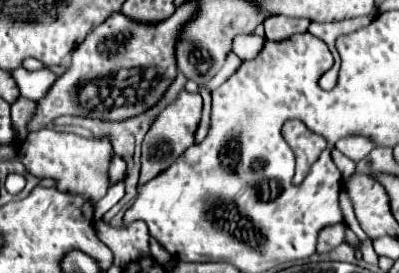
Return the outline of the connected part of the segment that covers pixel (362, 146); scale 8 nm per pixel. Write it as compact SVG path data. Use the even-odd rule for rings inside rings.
M347 136L337 142L337 150L343 152L353 162L359 162L369 156L369 152L375 148L375 142L367 136Z

